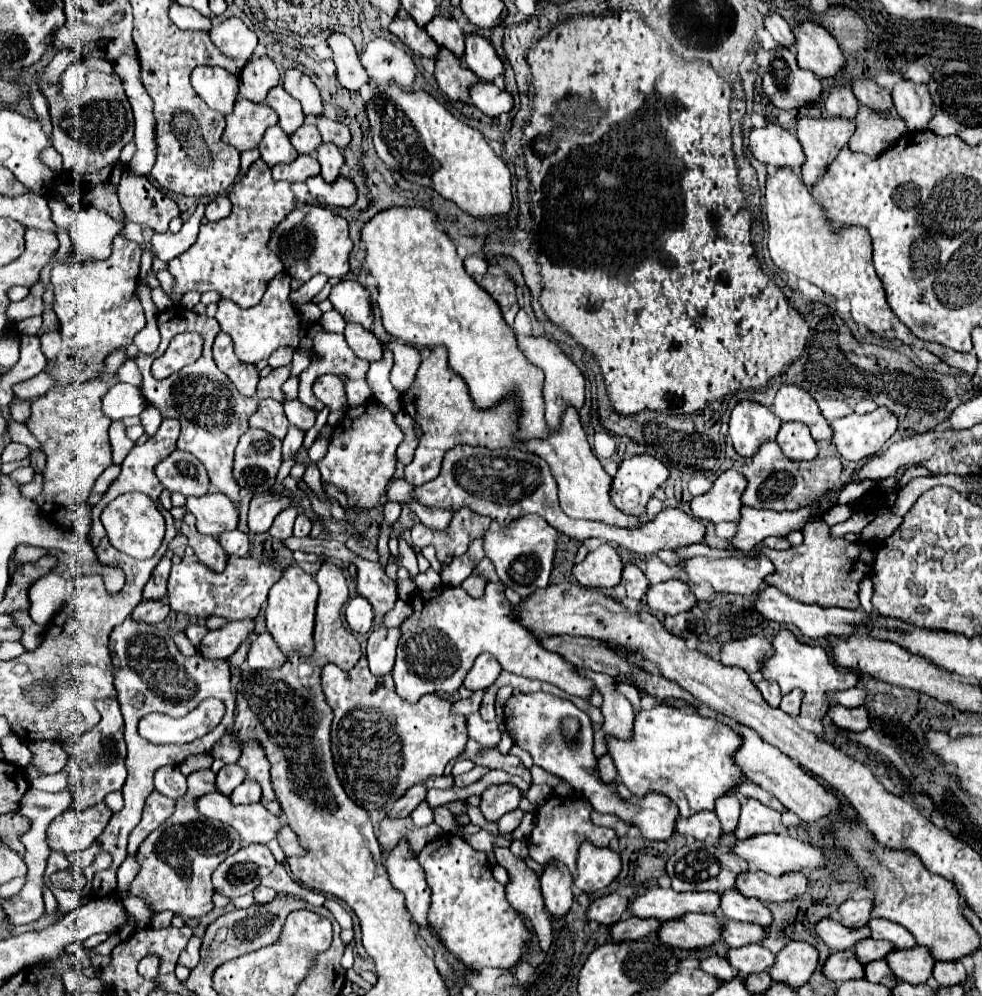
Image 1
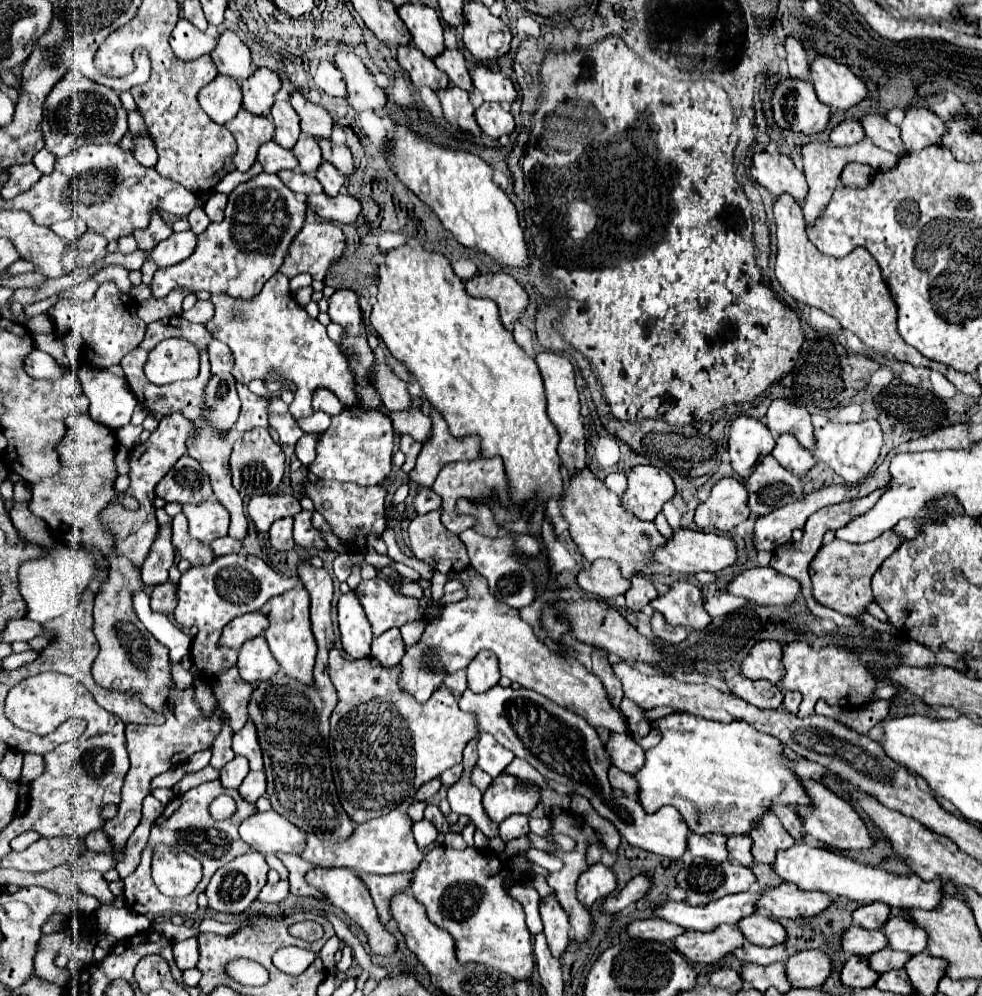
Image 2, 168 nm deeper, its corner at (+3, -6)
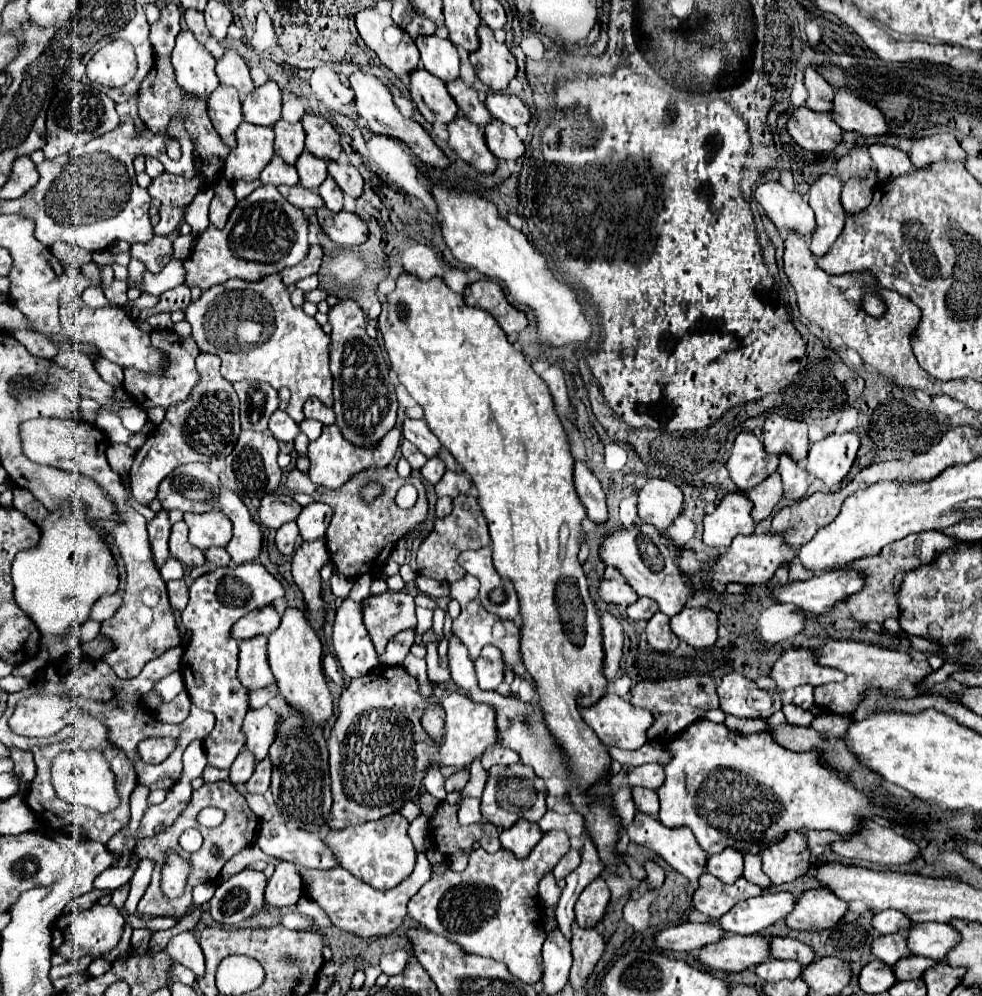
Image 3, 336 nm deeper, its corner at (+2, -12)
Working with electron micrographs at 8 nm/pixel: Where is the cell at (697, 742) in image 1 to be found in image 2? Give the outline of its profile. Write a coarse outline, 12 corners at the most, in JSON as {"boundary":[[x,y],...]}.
{"boundary":[[690,713],[634,775],[646,813],[750,833],[772,803],[810,805],[784,745]]}

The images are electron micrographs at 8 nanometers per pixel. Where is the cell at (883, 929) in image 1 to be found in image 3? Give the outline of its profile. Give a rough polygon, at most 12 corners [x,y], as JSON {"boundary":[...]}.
{"boundary":[[949,923],[909,931],[913,955],[947,959],[961,941]]}

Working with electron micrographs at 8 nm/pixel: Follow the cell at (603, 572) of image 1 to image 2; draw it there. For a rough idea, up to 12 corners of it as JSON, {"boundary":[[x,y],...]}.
{"boundary":[[596,559],[578,573],[586,593],[614,599],[630,581],[610,559]]}

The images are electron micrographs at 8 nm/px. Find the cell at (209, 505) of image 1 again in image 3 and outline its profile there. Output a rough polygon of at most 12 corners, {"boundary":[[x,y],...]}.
{"boundary":[[221,511],[185,513],[189,543],[205,551],[231,541]]}

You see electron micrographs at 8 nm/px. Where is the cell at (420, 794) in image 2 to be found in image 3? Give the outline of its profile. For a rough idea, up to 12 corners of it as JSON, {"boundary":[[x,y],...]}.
{"boundary":[[459,769],[445,783],[447,791],[461,791],[469,771]]}

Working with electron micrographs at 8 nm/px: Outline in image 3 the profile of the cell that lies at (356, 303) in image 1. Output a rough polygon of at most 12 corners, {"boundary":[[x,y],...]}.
{"boundary":[[355,301],[329,311],[333,411],[373,447],[397,421],[395,387]]}

